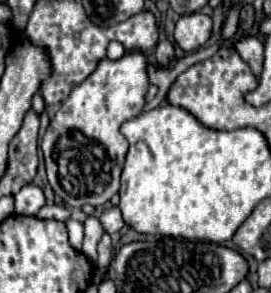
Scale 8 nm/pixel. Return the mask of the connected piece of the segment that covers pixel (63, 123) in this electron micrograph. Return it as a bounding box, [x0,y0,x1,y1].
[41,53,149,209]

